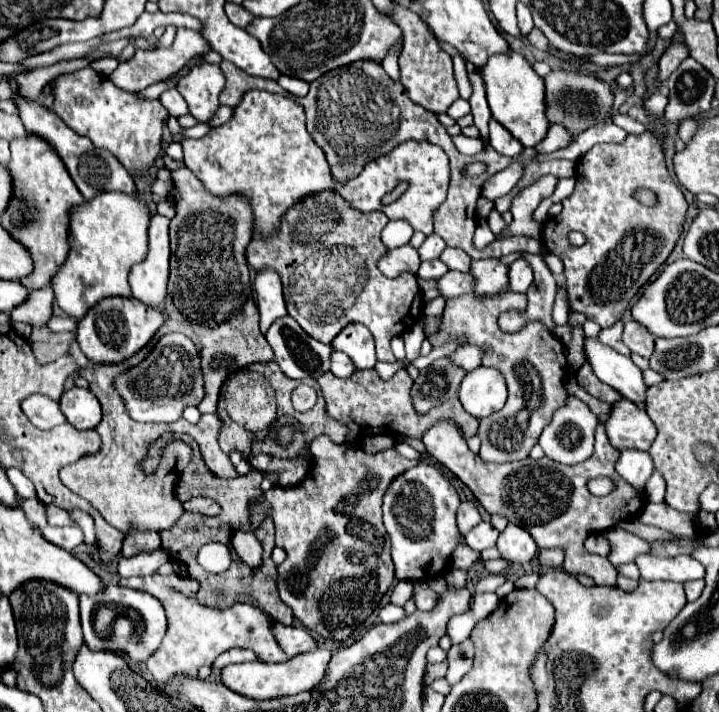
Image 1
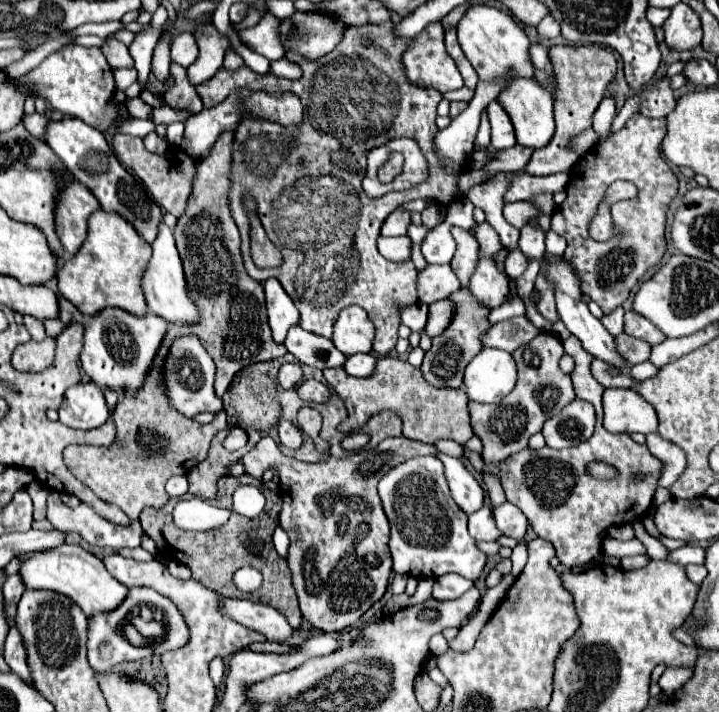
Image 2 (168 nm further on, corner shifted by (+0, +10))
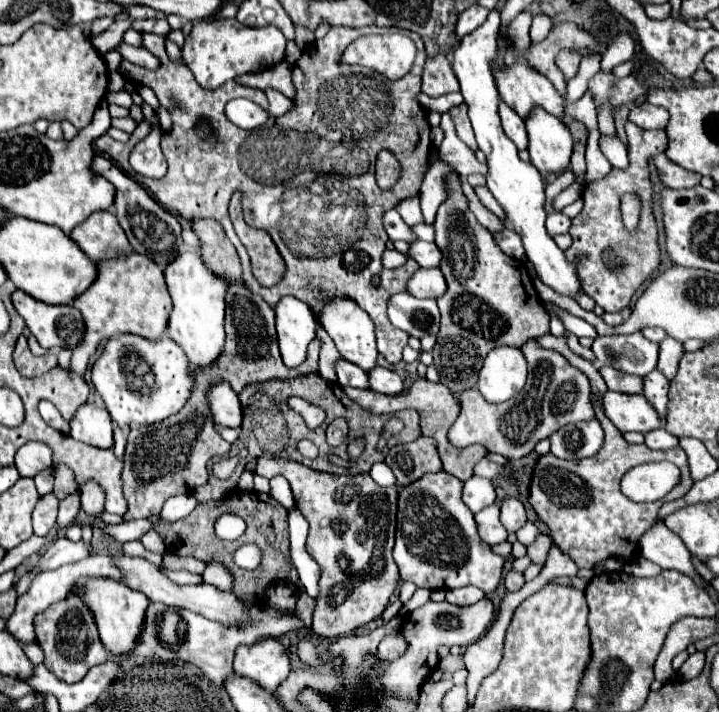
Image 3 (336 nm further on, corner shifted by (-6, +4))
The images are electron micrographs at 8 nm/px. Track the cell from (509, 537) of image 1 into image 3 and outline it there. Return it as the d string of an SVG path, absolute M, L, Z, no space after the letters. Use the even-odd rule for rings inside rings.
M511 497L511 499L505 499L503 505L501 505L501 523L503 527L509 531L509 533L517 533L527 521L527 511L525 511L525 505Z

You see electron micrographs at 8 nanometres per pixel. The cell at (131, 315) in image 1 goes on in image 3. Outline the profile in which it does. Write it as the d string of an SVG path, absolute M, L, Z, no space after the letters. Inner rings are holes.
M117 335L111 337L91 367L91 381L99 395L105 401L105 407L113 421L121 427L125 425L143 425L143 423L157 423L163 421L165 417L173 415L179 411L179 407L185 405L191 393L191 369L187 363L187 355L183 355L183 349L167 335L161 339L143 339L137 335Z

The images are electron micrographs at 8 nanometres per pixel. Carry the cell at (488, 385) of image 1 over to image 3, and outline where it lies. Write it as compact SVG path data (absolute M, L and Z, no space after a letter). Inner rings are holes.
M497 347L491 351L479 371L479 391L489 403L503 403L515 397L527 377L527 361L521 349Z

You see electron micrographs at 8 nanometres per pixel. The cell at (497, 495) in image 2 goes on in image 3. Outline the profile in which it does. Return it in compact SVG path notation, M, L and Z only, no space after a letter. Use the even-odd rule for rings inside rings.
M527 341L521 351L529 363L529 377L523 391L513 399L493 405L487 403L477 389L455 393L455 397L461 401L461 415L449 429L449 441L455 447L479 443L487 447L487 451L515 461L529 455L541 439L547 439L559 427L595 417L589 399L591 385L585 373L575 369L561 353L543 349L535 341Z

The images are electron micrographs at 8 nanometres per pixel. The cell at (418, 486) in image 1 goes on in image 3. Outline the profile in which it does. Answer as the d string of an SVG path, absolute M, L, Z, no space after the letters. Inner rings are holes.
M385 463L371 467L371 477L381 487L397 489L397 535L393 557L399 565L401 579L427 589L455 589L475 585L485 593L495 591L503 575L505 557L491 551L477 535L473 513L461 501L463 483L447 471L427 473L415 483L397 485L393 471Z

